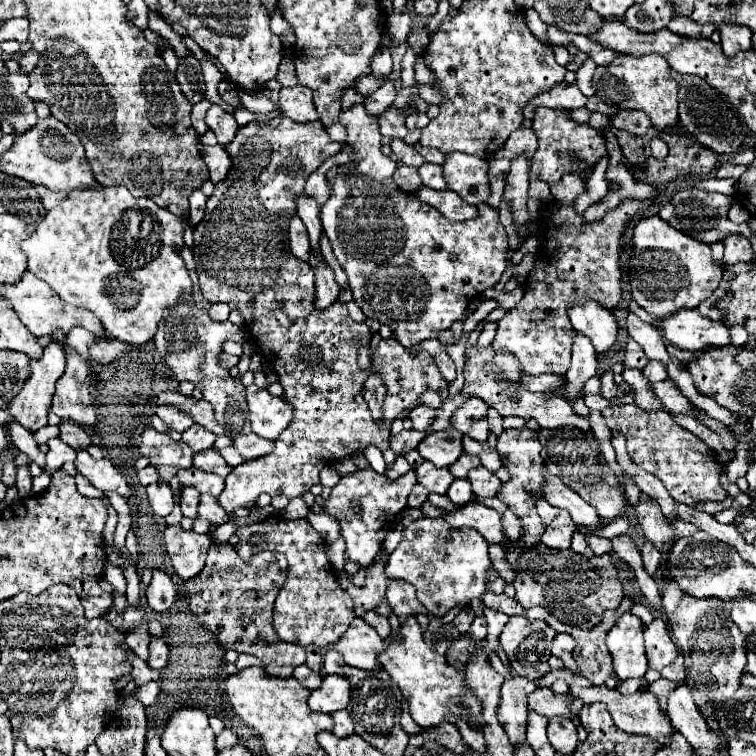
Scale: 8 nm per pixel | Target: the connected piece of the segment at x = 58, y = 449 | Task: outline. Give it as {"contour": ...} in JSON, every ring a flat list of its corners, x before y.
{"contour":[[60,438,48,440,48,454,46,454,46,466,50,470,58,470,66,462,76,460,76,450,72,450,68,444,64,444]]}

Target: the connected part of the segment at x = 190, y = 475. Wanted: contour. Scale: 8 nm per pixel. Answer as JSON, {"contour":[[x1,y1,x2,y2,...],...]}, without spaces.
{"contour":[[188,468,188,470,180,470,176,474,176,478,180,480,182,488,192,486,196,488,200,494,210,494,214,498,220,496,220,492,224,490,224,478,216,476,216,474,208,474,208,472,200,472,196,468]]}

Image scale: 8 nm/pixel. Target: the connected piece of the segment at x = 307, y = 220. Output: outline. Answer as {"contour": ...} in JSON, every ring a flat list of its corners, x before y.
{"contour":[[300,194,296,198,296,210,298,210,298,216,302,218,306,230,308,230,308,236,310,236,310,244,314,248,318,248,318,240,320,240,320,232,322,232,322,224,320,224,320,218,318,218,318,204,312,196,308,194]]}

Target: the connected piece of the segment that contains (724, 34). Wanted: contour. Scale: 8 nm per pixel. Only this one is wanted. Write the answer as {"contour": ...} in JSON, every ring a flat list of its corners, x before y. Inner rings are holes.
{"contour":[[724,22,718,26,720,30,720,46,726,56,734,56,740,50,750,50,752,48,752,30,740,24,730,24]]}

